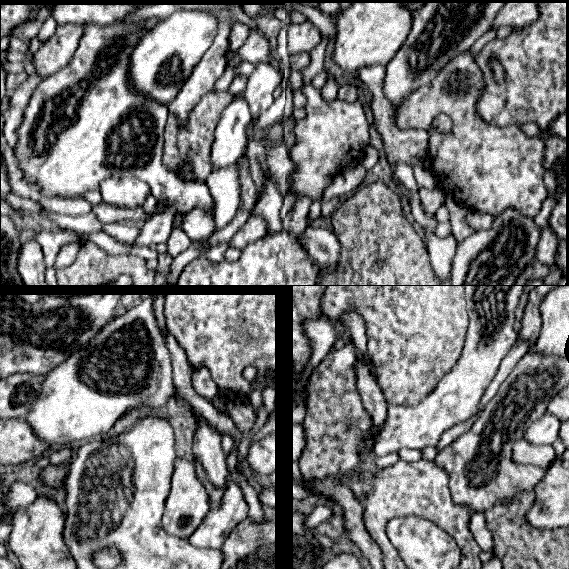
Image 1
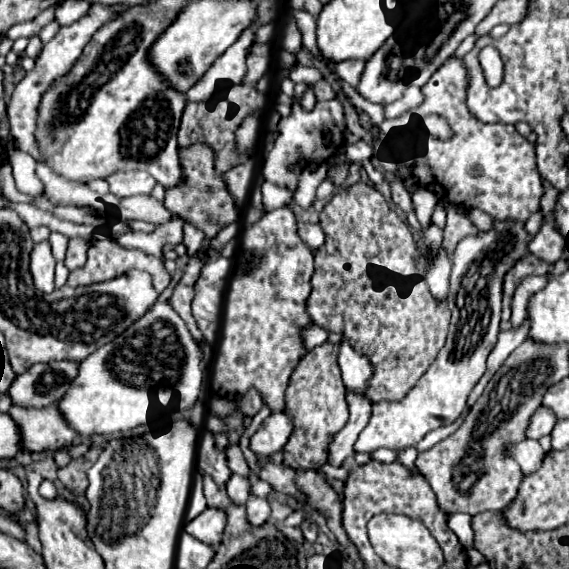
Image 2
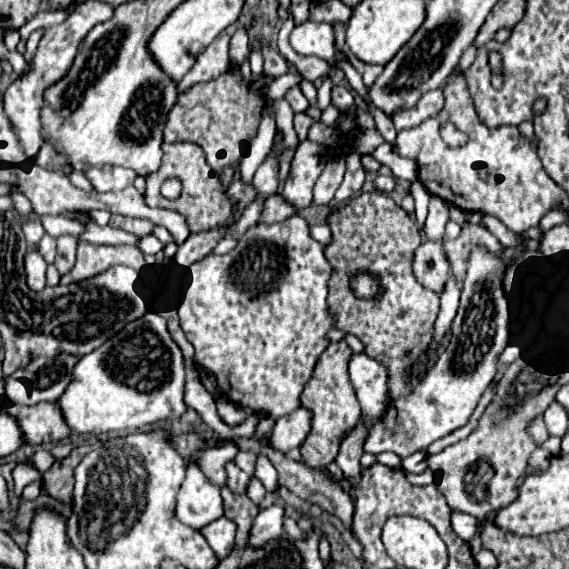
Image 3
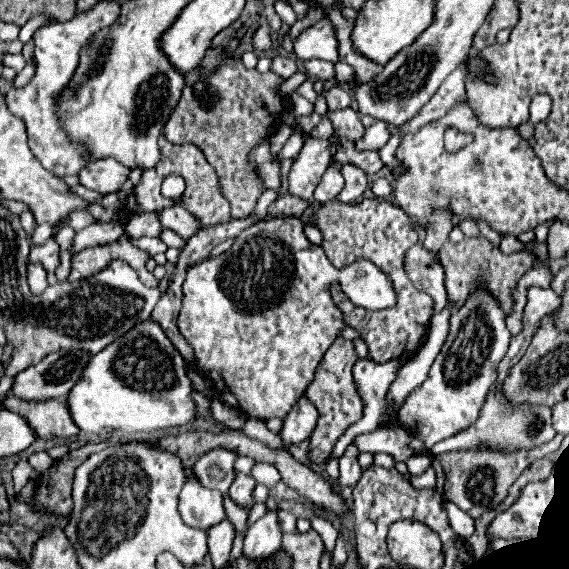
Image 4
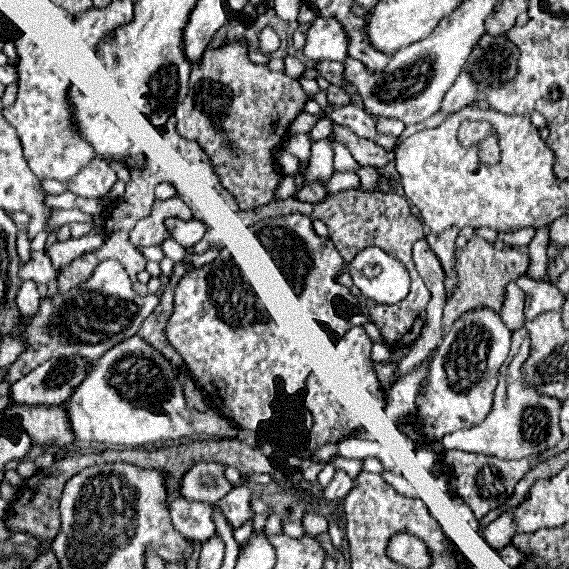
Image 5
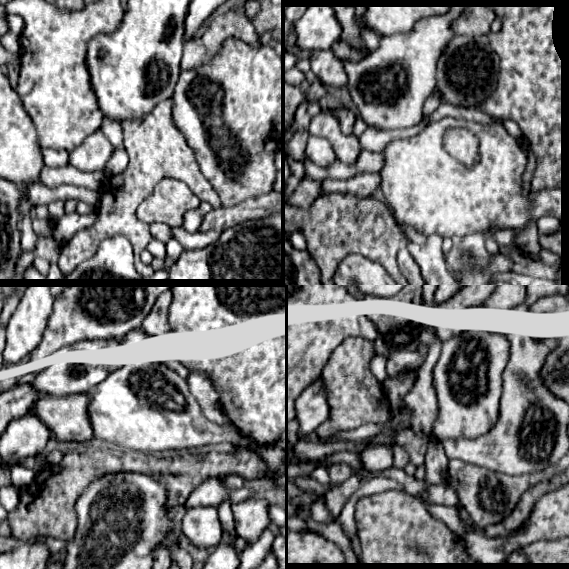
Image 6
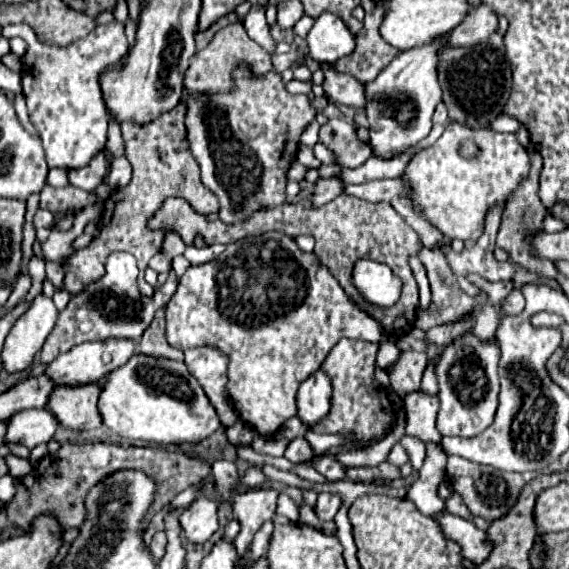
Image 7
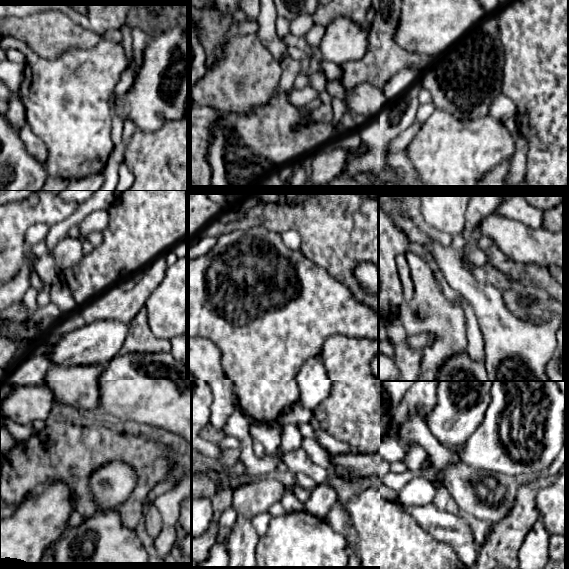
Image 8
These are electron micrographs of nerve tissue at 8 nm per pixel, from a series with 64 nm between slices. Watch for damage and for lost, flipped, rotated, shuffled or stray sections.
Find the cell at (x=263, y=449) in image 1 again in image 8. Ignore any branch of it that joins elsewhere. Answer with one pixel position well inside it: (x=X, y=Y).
(x=314, y=384)

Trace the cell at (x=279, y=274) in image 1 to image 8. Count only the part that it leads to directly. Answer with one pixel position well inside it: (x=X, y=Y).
(x=291, y=305)

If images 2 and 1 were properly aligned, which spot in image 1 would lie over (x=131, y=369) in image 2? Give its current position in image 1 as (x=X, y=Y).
(x=108, y=377)

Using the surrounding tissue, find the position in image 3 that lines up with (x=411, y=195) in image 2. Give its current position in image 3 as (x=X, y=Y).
(x=422, y=197)

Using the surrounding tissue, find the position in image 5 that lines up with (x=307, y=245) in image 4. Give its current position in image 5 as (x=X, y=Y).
(x=318, y=235)

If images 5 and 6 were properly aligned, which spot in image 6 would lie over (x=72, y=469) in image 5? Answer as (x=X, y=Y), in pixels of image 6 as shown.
(x=83, y=468)

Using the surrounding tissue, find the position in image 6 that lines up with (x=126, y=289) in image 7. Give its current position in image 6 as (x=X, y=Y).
(x=121, y=274)

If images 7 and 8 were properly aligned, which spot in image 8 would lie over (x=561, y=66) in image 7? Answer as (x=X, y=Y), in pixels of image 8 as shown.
(x=549, y=50)

